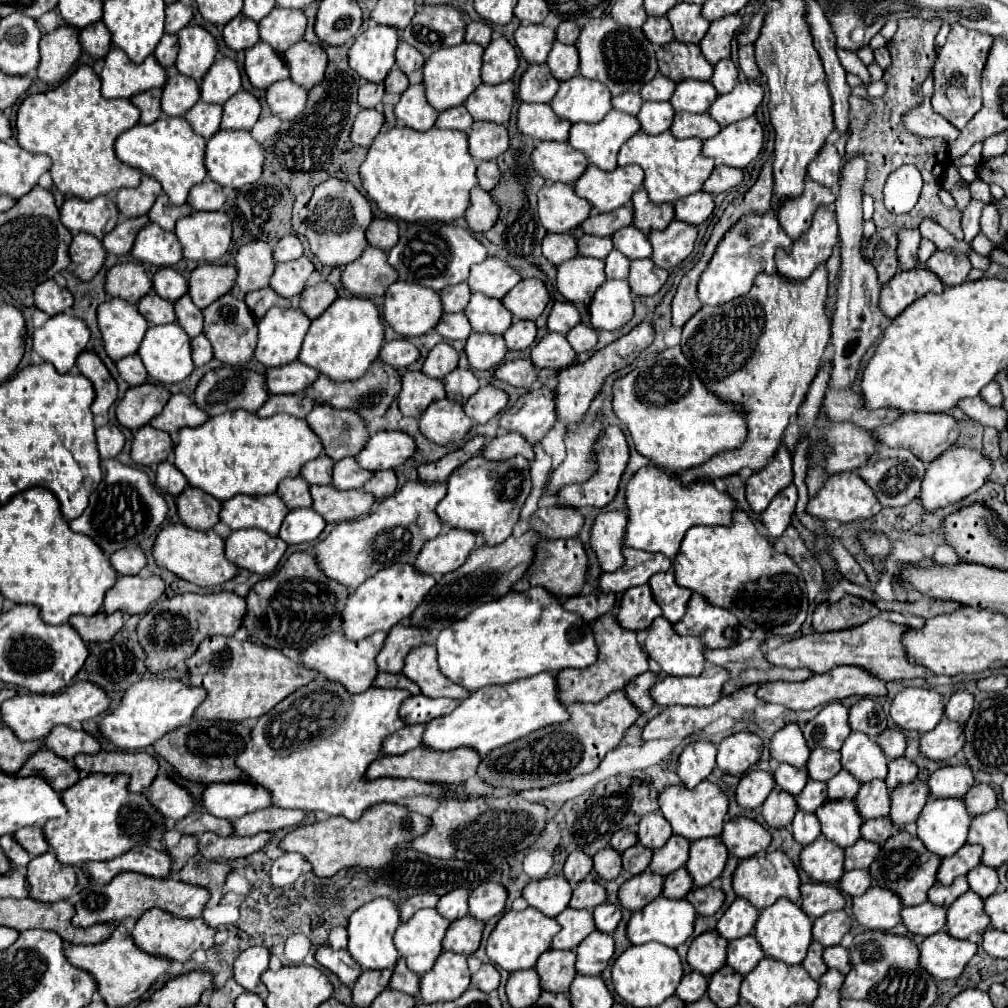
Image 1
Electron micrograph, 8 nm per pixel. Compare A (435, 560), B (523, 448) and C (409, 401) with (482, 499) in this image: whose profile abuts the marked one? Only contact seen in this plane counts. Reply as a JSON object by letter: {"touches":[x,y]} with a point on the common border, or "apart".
{"A":{"touches":[463,530]},"B":{"touches":[507,459]},"C":"apart"}

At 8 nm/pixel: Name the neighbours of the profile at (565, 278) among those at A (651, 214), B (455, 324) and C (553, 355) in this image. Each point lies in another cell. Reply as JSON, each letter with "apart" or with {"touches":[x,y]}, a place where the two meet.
{"A":"apart","B":"apart","C":"apart"}

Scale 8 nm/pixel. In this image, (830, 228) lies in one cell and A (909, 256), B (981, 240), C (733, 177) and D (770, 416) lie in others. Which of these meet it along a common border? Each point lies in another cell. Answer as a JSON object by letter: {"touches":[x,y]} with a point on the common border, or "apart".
{"A":"apart","B":"apart","C":"apart","D":{"touches":[798,281]}}

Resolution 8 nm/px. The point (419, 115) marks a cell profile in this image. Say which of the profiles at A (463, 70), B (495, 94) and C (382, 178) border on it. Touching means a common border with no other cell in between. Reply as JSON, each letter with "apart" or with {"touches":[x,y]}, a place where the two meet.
{"A":{"touches":[426,99]},"B":"apart","C":{"touches":[415,129]}}

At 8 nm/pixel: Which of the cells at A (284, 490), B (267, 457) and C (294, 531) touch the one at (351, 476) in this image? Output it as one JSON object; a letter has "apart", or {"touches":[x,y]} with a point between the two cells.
{"A":"apart","B":"apart","C":"apart"}

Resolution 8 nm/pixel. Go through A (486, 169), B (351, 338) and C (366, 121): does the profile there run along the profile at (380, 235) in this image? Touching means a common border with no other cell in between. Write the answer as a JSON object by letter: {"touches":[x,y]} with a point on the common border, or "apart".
{"A":"apart","B":"apart","C":"apart"}

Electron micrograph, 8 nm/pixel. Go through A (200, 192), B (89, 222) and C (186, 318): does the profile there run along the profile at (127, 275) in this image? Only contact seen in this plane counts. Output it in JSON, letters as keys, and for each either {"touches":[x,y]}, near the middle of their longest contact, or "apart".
{"A":"apart","B":"apart","C":"apart"}

